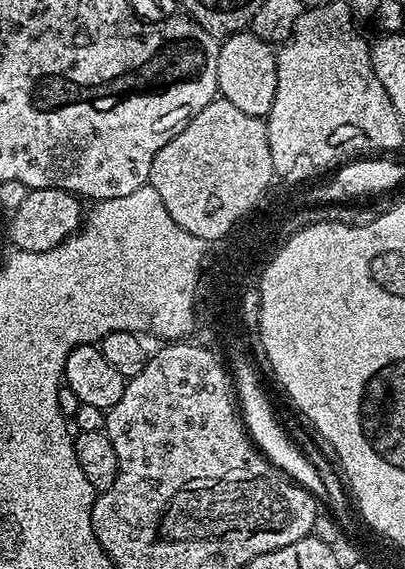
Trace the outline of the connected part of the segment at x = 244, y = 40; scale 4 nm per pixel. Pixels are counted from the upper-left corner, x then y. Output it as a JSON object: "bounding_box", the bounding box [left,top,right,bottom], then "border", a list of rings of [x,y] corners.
{"bounding_box":[217,29,277,119],"border":[[[249,29],[228,35],[219,43],[217,53],[218,94],[227,99],[229,105],[237,105],[241,113],[263,119],[271,111],[277,89],[276,54],[276,48],[272,44],[261,41],[261,37]]]}

